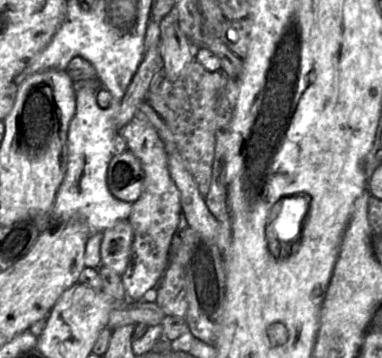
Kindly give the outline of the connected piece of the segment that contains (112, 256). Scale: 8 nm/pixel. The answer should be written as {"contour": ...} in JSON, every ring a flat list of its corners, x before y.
{"contour":[[127,219,105,230,100,247,101,265,122,276,132,256,133,237,133,229]]}

